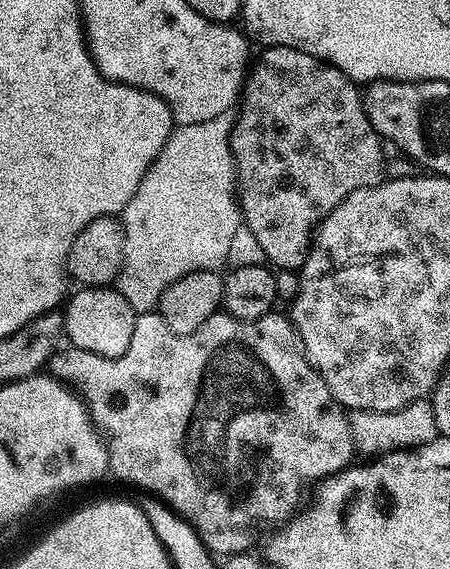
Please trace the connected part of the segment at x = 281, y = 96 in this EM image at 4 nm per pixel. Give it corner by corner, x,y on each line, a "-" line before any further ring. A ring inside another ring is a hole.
266,47
260,53
262,55
258,59
256,56
255,62
250,66
245,76
245,85
239,96
239,110
233,120
233,132
229,138
233,163
237,167
237,201
241,208
243,225
254,234
256,241
259,241
262,256
278,272
297,273
307,261
309,249
313,246
313,236
317,228
321,226
321,222
355,189
374,187
385,182
387,178
385,151
381,148
383,146
381,136
377,134
377,130
373,128
367,117
363,95
358,84
354,80
348,79
339,68
323,62
322,59
315,58
311,53
303,53
299,49
291,49
290,47

